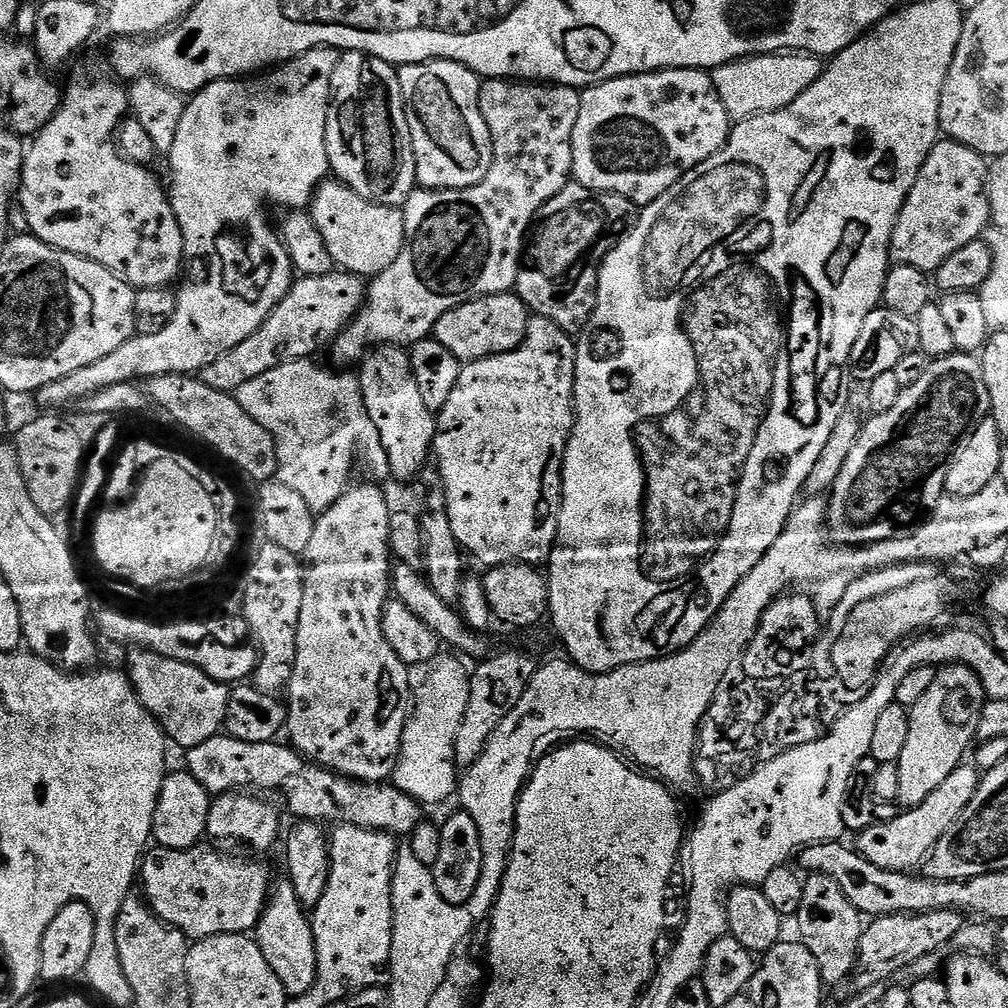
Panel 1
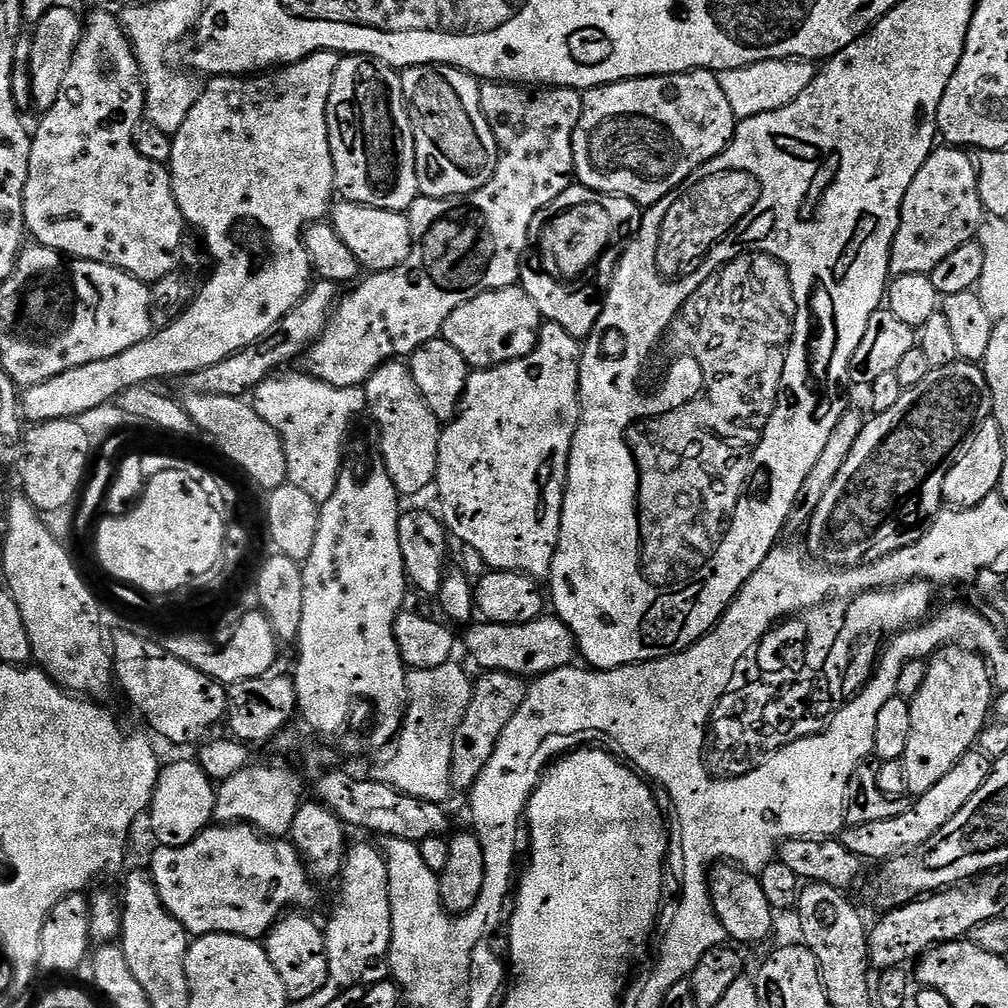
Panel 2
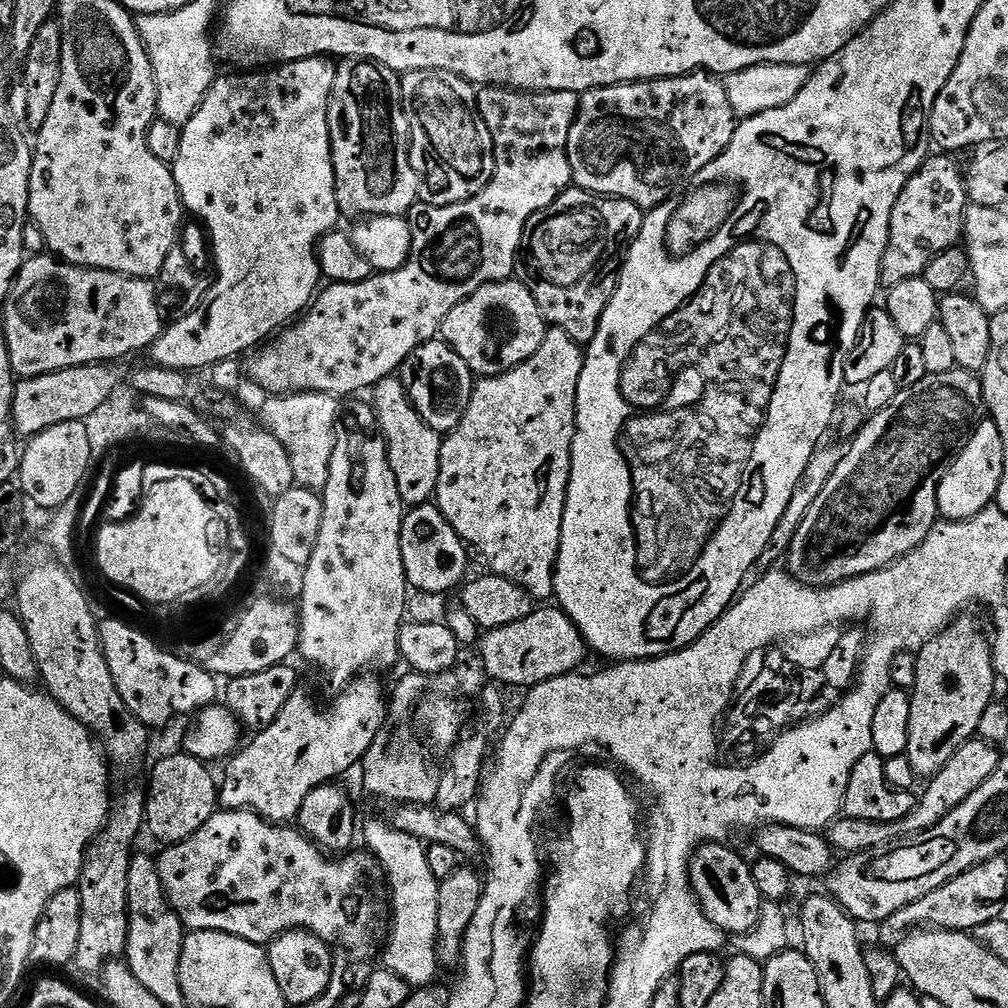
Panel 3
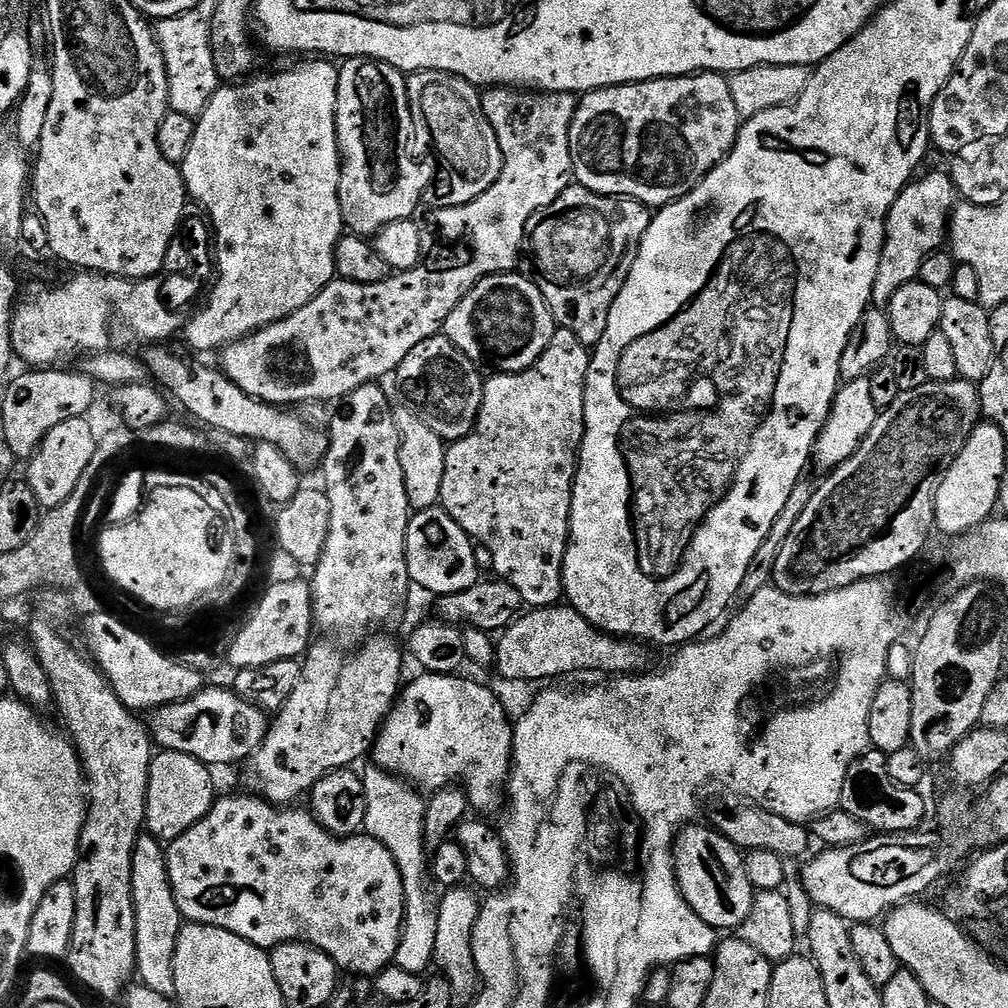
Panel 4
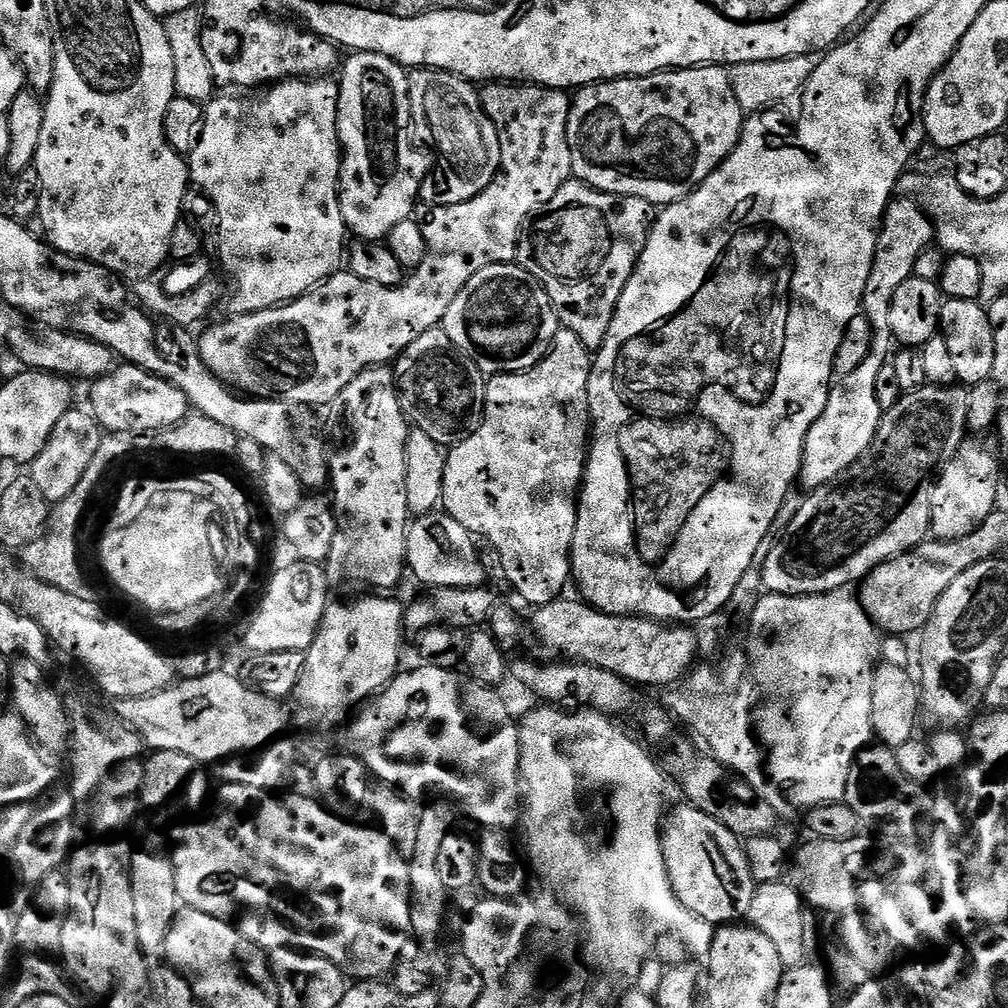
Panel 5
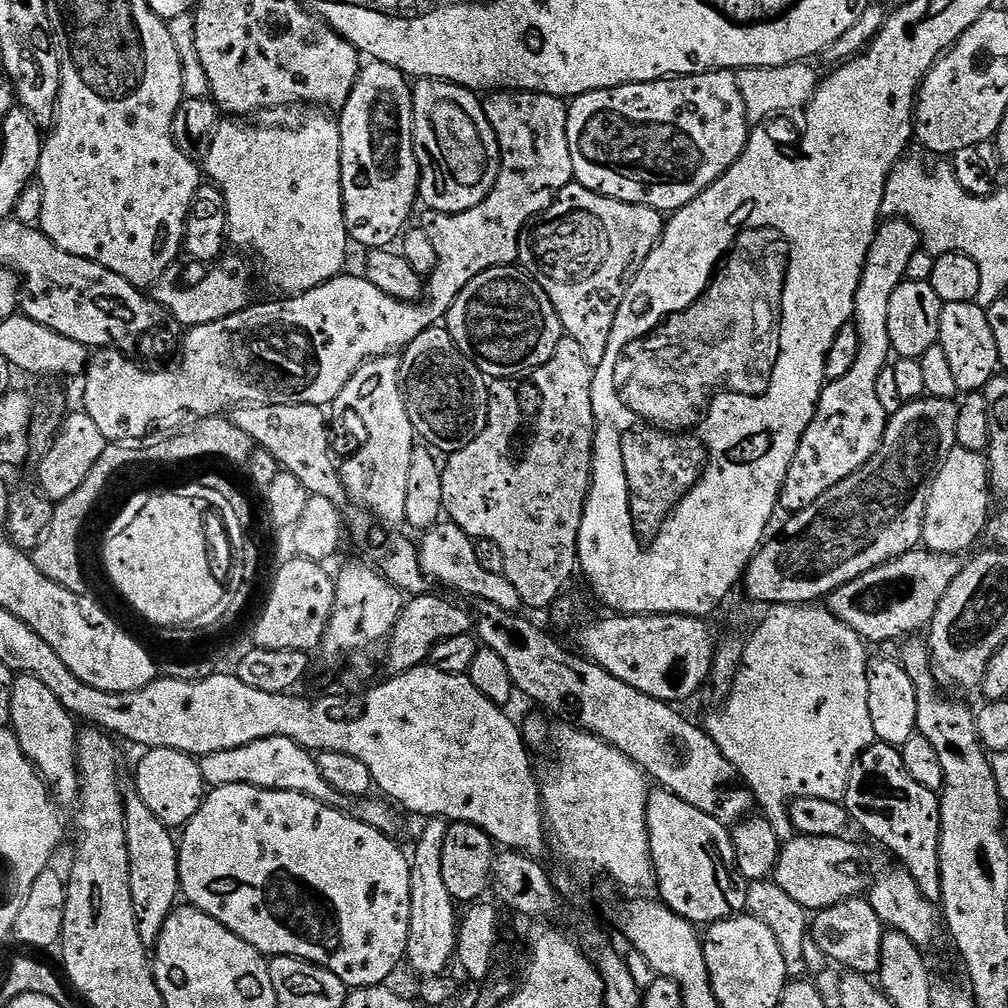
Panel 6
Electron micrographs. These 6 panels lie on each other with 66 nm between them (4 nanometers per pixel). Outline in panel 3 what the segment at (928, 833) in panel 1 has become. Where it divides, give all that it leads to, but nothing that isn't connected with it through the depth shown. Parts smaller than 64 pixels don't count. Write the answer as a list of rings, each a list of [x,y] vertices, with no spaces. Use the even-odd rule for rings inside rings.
[[[979,738],[968,740],[962,746],[958,746],[958,750],[954,750],[954,758],[946,762],[944,769],[927,781],[928,789],[925,790],[924,797],[921,795],[917,799],[910,814],[906,814],[906,818],[896,820],[893,824],[883,824],[866,818],[841,815],[826,829],[828,843],[837,853],[851,854],[865,852],[871,848],[884,848],[901,838],[914,836],[918,832],[933,828],[935,824],[942,822],[942,818],[946,818],[946,814],[962,806],[962,802],[966,802],[966,798],[970,798],[970,794],[974,794],[974,790],[978,790],[978,786],[982,786],[982,782],[986,782],[986,778],[990,778],[994,770],[998,770],[1002,759],[1000,751],[997,745],[989,744],[987,740]]]

